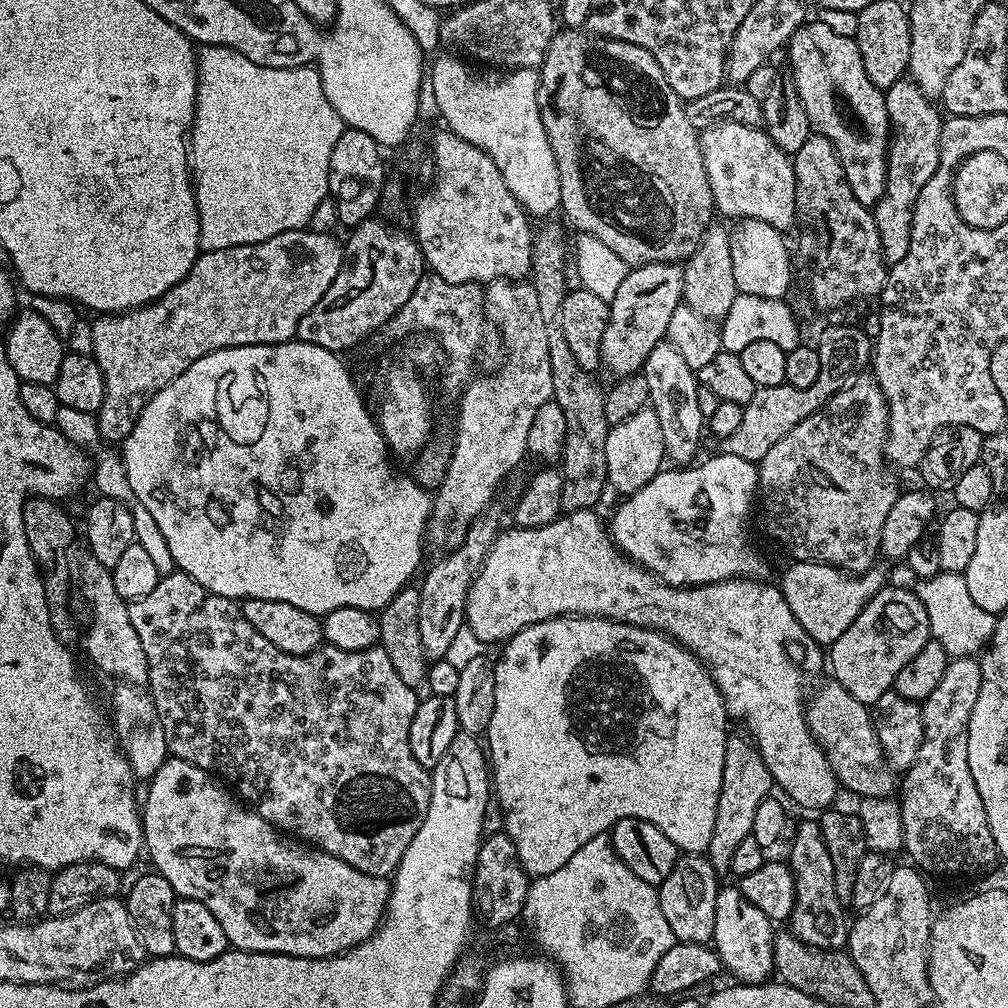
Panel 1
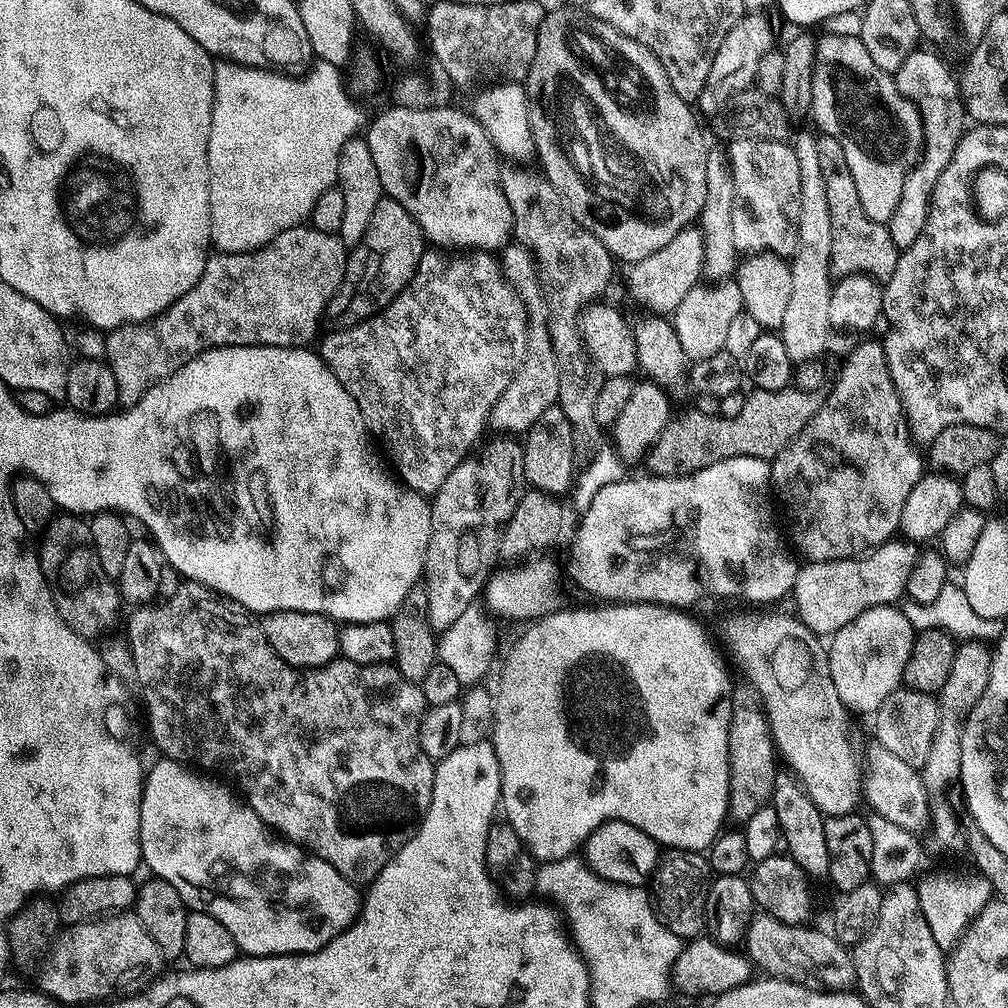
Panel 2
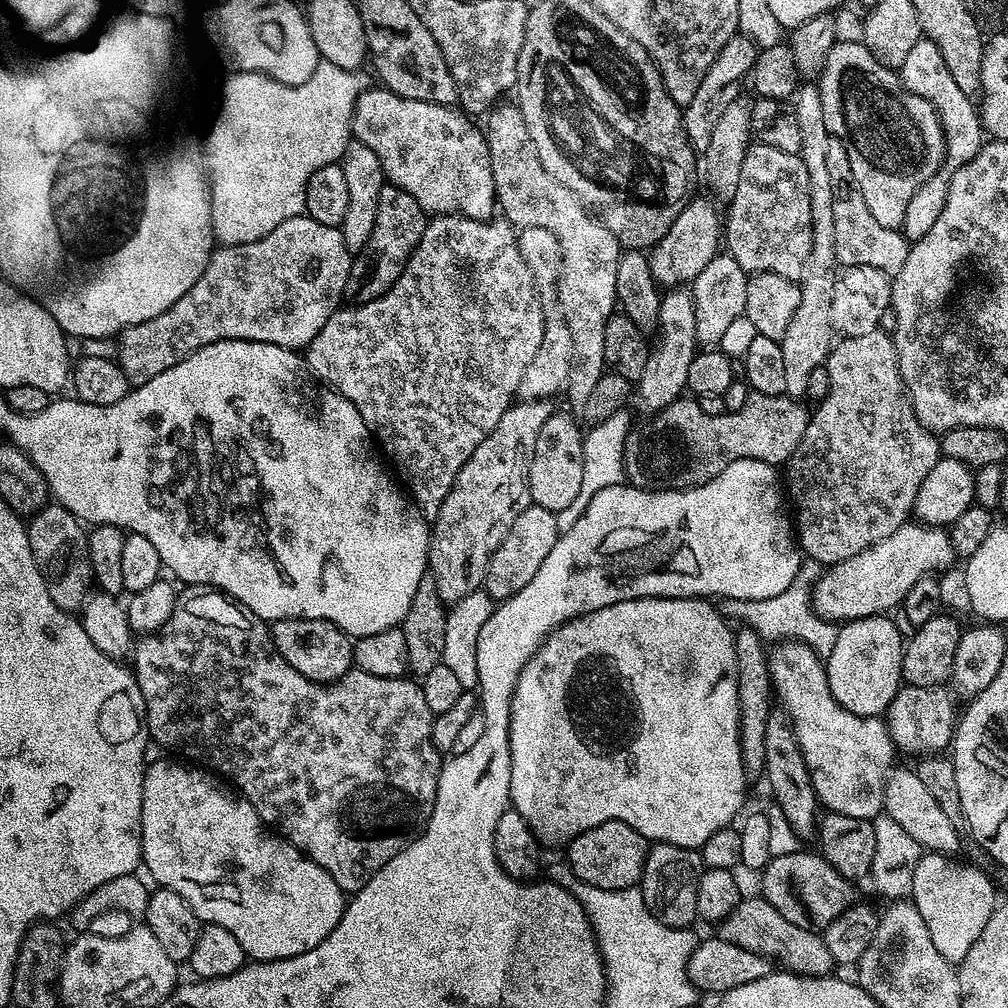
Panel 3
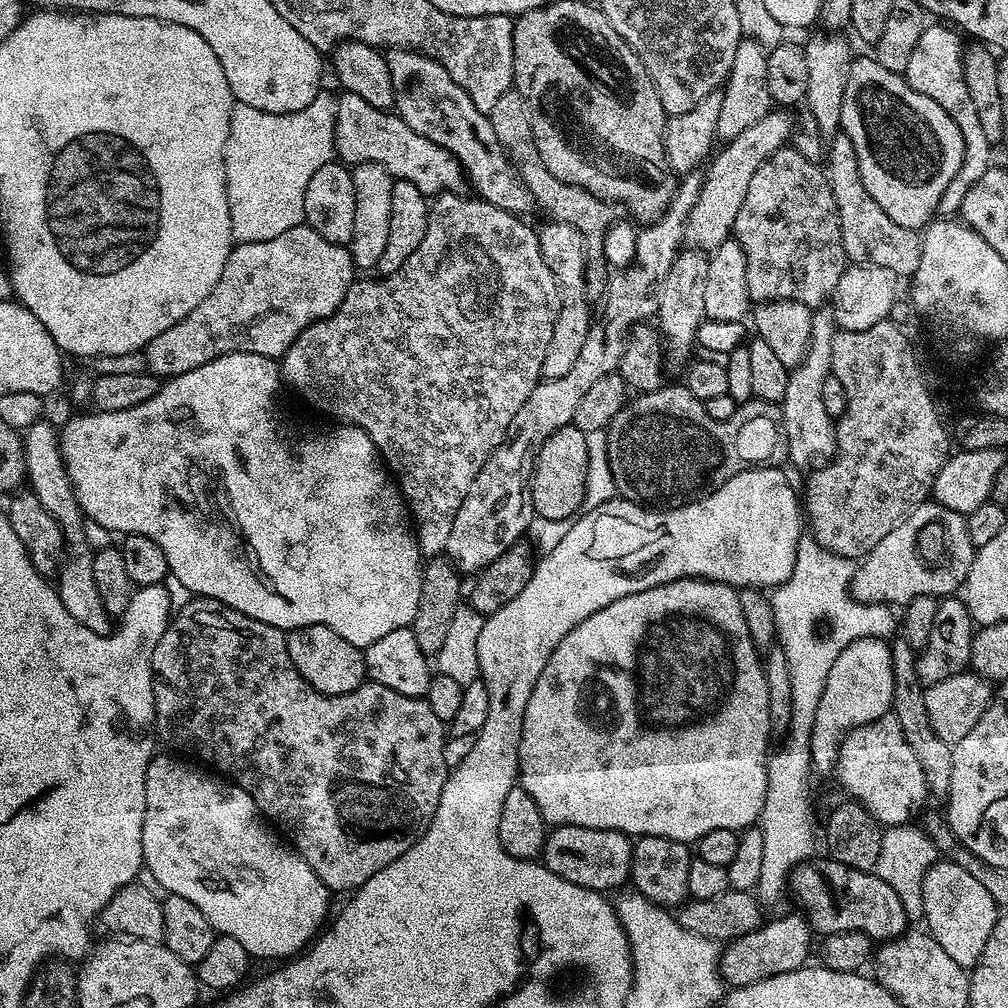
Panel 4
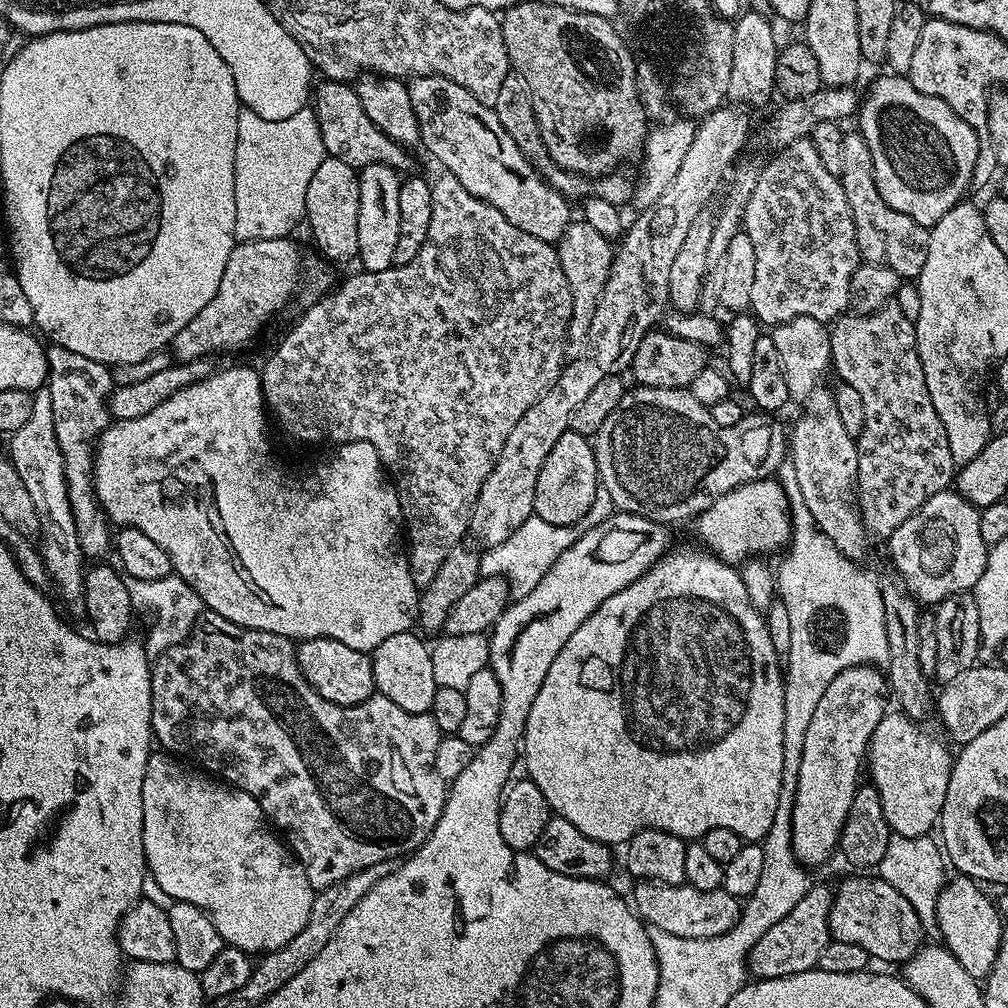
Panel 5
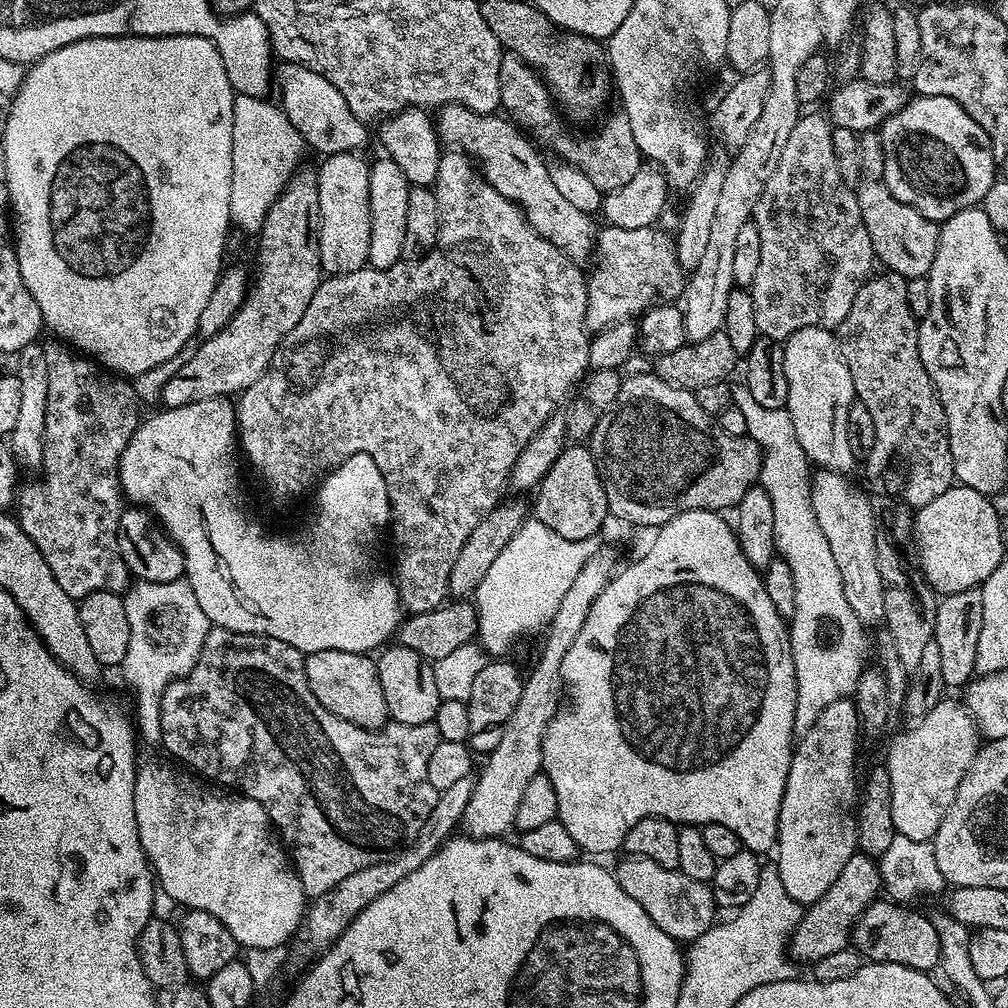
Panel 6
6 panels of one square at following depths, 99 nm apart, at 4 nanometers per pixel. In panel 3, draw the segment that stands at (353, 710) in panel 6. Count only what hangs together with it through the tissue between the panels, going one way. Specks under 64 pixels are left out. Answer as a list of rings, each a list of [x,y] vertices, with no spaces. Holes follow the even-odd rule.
[[[290,618],[277,620],[271,625],[274,646],[298,674],[319,684],[332,684],[338,678],[351,672],[353,641],[337,624],[314,618]]]

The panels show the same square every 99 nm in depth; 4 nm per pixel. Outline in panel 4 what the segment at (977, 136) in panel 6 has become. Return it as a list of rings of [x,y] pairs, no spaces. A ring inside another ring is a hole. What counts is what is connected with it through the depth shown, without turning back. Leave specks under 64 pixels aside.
[[[856,58],[846,78],[840,131],[847,134],[850,142],[854,142],[858,168],[870,198],[874,198],[874,202],[878,202],[878,206],[882,206],[882,210],[886,210],[886,214],[898,222],[898,226],[923,229],[937,215],[936,207],[942,193],[946,191],[946,186],[950,186],[950,182],[954,182],[954,174],[958,174],[962,166],[964,139],[954,118],[950,118],[950,114],[946,114],[946,110],[942,110],[934,98],[918,94],[918,90],[904,81],[901,73],[886,70],[886,66],[882,66],[875,58]]]

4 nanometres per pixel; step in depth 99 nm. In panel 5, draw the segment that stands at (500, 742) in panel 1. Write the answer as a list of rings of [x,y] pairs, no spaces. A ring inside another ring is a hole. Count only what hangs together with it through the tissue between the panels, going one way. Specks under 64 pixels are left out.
[[[700,551],[701,553],[674,552],[657,560],[645,576],[640,576],[630,586],[618,590],[618,594],[606,598],[606,602],[602,602],[602,606],[598,606],[598,610],[594,610],[594,614],[590,614],[590,618],[586,618],[586,622],[582,622],[582,626],[578,626],[578,630],[574,630],[574,634],[570,634],[570,642],[566,642],[566,646],[562,646],[562,650],[558,650],[558,658],[554,658],[554,662],[550,662],[546,682],[542,682],[542,690],[538,690],[538,698],[534,698],[534,706],[530,706],[530,718],[526,718],[522,737],[522,764],[524,760],[525,766],[528,767],[527,779],[535,782],[538,790],[542,790],[542,794],[546,794],[548,807],[555,815],[566,818],[566,822],[574,822],[574,826],[578,826],[578,830],[582,830],[582,834],[609,846],[623,845],[636,832],[641,832],[644,828],[657,828],[663,832],[680,836],[686,842],[703,838],[711,828],[725,828],[737,832],[745,842],[760,842],[763,841],[766,833],[772,830],[774,810],[778,810],[778,798],[782,786],[782,722],[784,721],[785,678],[785,673],[782,671],[782,657],[774,650],[765,617],[750,602],[750,597],[746,594],[746,586],[742,586],[740,573],[733,565],[726,564],[723,560],[718,560],[715,556],[705,554],[703,551]]]

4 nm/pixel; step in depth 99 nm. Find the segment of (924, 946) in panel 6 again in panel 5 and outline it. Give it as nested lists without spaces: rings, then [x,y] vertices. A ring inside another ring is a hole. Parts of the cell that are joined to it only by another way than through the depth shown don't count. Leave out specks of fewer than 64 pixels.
[[[876,874],[848,876],[840,885],[835,885],[832,909],[828,915],[828,935],[838,942],[854,942],[862,946],[873,961],[885,960],[888,964],[903,965],[905,960],[925,943],[926,933],[914,906]]]

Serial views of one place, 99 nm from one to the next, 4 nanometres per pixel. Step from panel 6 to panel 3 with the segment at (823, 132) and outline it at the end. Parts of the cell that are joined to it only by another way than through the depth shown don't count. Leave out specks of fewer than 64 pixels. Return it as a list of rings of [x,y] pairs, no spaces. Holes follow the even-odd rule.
[[[753,142],[742,158],[738,190],[726,208],[726,252],[749,274],[769,272],[793,282],[804,275],[812,245],[810,178],[800,156]]]

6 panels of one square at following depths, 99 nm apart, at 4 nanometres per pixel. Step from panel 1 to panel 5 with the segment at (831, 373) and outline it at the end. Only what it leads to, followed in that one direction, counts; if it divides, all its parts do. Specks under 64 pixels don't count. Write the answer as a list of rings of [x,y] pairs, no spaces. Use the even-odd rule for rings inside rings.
[[[629,387],[610,421],[608,457],[605,460],[603,457],[599,465],[599,479],[609,488],[614,508],[673,526],[679,520],[691,521],[722,494],[730,494],[730,490],[746,482],[769,479],[785,463],[790,452],[790,440],[786,428],[776,421],[775,415],[759,410],[753,413],[753,416],[752,413],[745,414],[738,426],[714,426],[714,418],[710,418],[708,408],[685,389]],[[616,480],[620,488],[615,486]]]

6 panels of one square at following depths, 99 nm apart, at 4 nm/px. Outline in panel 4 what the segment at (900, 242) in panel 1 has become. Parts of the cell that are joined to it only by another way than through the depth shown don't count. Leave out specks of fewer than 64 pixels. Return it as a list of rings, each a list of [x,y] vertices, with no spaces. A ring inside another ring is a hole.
[[[932,23],[922,30],[922,38],[918,38],[918,43],[914,45],[914,50],[910,53],[910,62],[906,62],[906,70],[902,75],[911,88],[918,90],[918,94],[934,98],[934,102],[938,102],[938,106],[942,106],[942,110],[946,110],[946,114],[950,114],[950,118],[954,118],[954,122],[962,130],[964,139],[962,166],[958,174],[954,174],[954,182],[946,186],[946,191],[942,193],[942,198],[936,207],[941,217],[952,218],[959,213],[970,186],[974,186],[974,182],[978,182],[978,178],[982,178],[982,174],[986,174],[986,170],[993,163],[994,146],[986,138],[982,125],[978,123],[978,110],[974,110],[974,101],[970,98],[970,90],[966,88],[964,77],[966,44],[965,41],[960,41],[961,33],[947,23]]]

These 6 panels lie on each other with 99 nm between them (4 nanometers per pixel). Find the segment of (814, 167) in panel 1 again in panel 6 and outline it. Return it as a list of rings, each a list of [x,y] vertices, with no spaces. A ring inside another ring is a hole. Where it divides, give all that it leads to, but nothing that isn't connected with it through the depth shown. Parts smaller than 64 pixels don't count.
[[[875,131],[859,133],[860,175],[854,191],[858,210],[862,214],[862,222],[866,222],[866,234],[870,234],[872,255],[890,272],[896,272],[905,280],[927,277],[930,266],[938,254],[938,238],[940,224],[926,218],[914,210],[914,206],[906,206],[906,202],[898,202],[894,194],[884,184],[884,159],[880,137]]]

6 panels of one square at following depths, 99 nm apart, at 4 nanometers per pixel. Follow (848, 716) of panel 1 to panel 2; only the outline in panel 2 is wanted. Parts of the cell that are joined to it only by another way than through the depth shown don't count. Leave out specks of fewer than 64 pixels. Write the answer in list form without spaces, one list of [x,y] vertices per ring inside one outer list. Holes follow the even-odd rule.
[[[869,743],[868,757],[862,760],[862,796],[875,815],[895,822],[902,830],[919,833],[928,823],[928,795],[917,769],[906,766],[898,754],[890,754],[886,746]]]

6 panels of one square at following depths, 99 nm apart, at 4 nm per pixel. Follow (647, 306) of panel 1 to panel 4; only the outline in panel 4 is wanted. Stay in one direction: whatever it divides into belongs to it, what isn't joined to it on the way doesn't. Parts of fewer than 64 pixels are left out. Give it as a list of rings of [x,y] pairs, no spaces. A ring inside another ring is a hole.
[[[791,111],[767,112],[762,118],[758,118],[758,122],[754,122],[754,126],[742,130],[738,138],[725,143],[724,149],[711,157],[707,165],[708,174],[704,174],[702,178],[698,202],[694,202],[694,210],[690,210],[688,221],[684,224],[684,240],[692,243],[689,245],[693,249],[711,250],[729,239],[730,230],[738,218],[738,210],[742,210],[746,189],[750,187],[750,178],[754,178],[754,170],[758,170],[758,166],[762,166],[766,158],[789,143],[794,116],[788,112]]]

